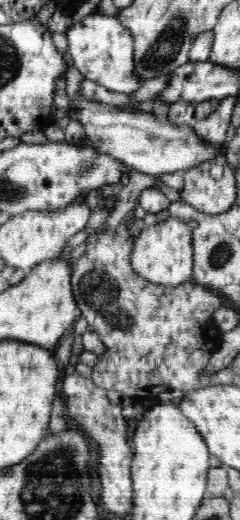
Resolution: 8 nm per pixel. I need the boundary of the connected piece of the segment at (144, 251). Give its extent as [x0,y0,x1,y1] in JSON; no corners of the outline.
[130,217,193,286]

